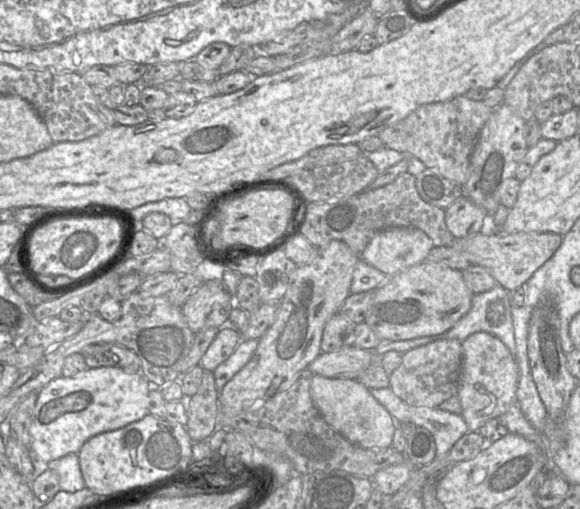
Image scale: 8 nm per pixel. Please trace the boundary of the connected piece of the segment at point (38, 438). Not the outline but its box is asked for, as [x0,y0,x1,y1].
[30,367,150,463]

